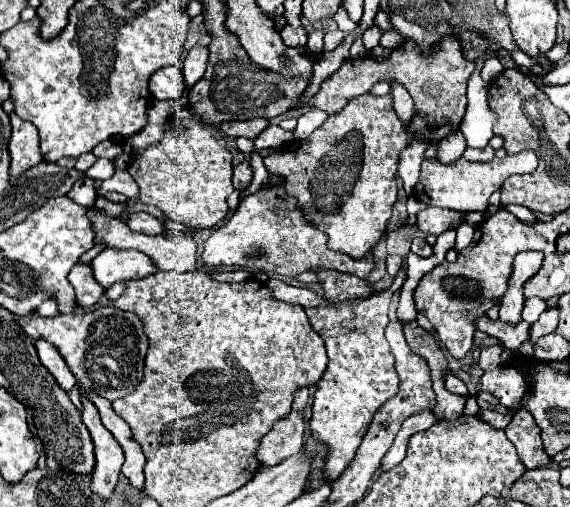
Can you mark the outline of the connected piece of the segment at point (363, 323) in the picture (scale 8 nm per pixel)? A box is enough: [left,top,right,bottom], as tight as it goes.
[268,277,400,483]

